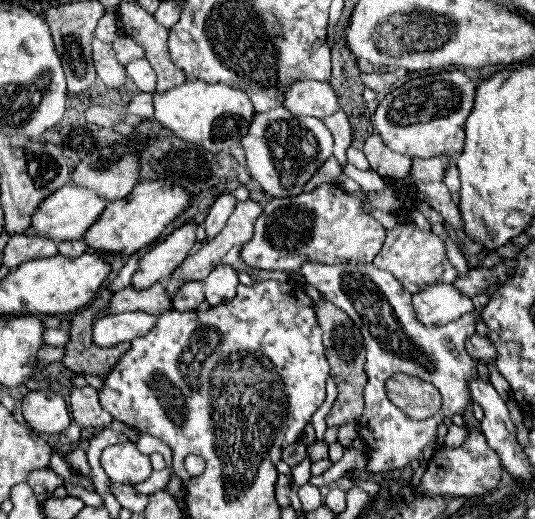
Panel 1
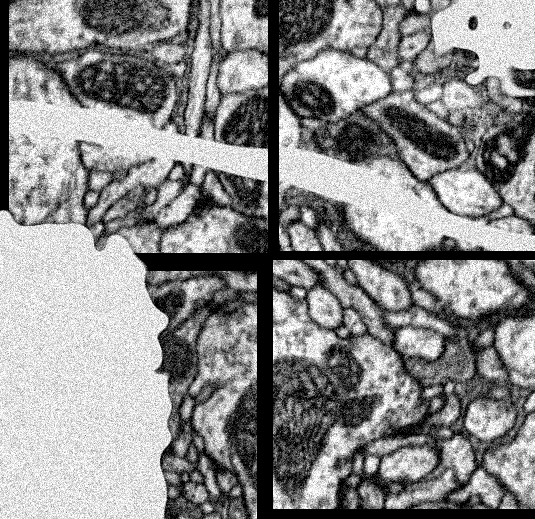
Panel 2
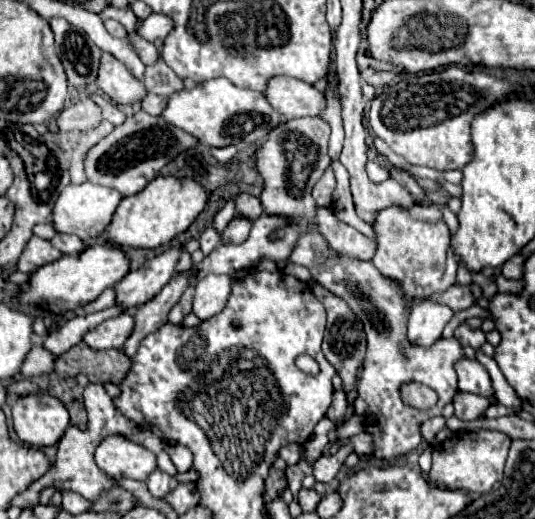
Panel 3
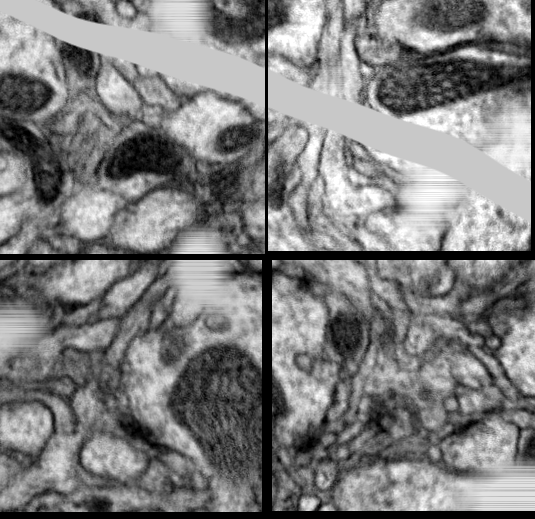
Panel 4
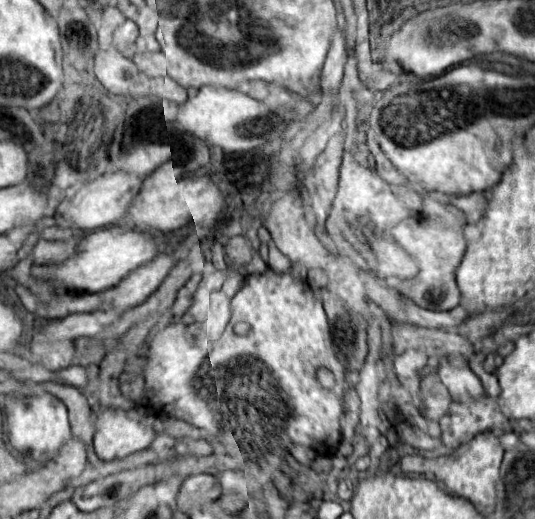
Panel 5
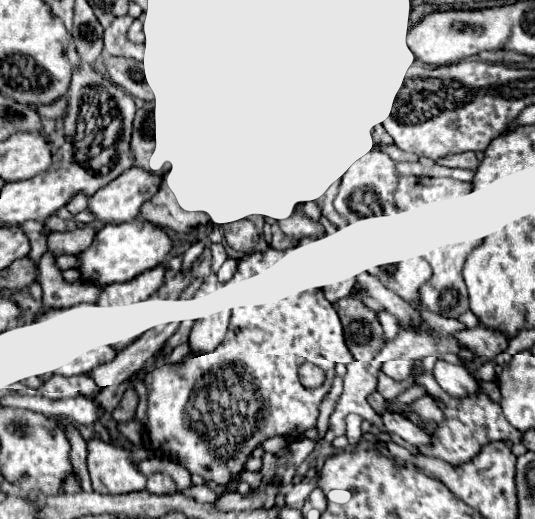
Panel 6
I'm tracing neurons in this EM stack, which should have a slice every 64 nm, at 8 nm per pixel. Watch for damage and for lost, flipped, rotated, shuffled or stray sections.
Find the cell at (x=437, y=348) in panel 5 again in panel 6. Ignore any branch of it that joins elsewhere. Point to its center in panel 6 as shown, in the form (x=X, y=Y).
(x=412, y=344)

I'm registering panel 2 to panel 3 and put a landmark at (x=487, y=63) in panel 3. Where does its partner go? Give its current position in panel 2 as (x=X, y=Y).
(x=58, y=48)

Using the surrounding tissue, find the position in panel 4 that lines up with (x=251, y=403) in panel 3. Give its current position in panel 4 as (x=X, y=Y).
(x=242, y=407)

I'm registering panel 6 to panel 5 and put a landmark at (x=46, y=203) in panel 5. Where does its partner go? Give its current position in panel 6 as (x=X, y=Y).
(x=60, y=195)

